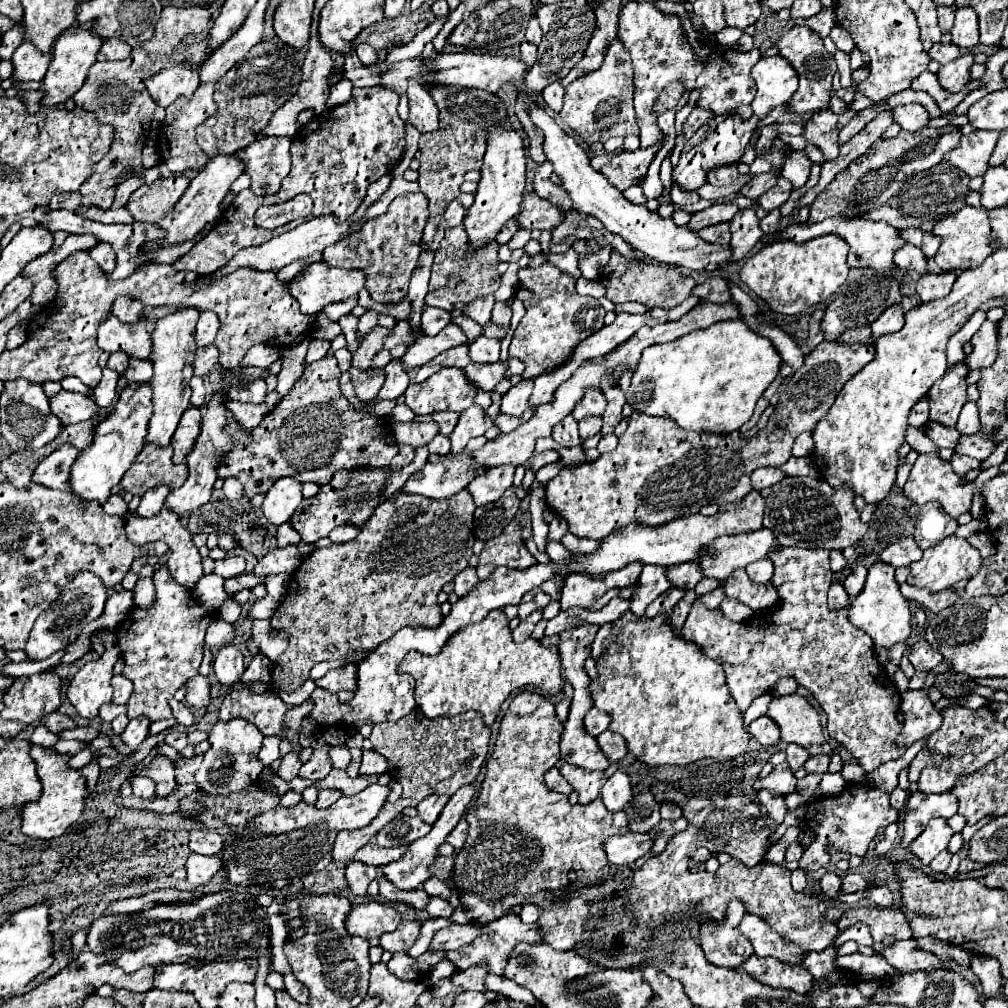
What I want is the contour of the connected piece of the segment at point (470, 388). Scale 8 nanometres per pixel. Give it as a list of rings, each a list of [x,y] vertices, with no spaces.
[[[442,368],[436,374],[432,374],[428,380],[420,384],[410,384],[404,392],[406,396],[406,406],[414,410],[414,414],[436,414],[442,410],[452,410],[452,412],[462,412],[474,404],[478,388],[472,380],[468,380],[466,372],[462,368]]]

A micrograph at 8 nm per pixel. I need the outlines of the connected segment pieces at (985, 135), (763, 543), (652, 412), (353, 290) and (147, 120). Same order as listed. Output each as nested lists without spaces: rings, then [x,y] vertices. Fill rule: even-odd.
[[[976,130],[960,140],[960,146],[952,152],[948,152],[948,162],[952,166],[966,172],[966,176],[976,178],[984,176],[988,170],[988,158],[996,146],[998,132],[996,130]]]
[[[756,530],[756,534],[736,534],[736,538],[716,538],[704,558],[698,562],[704,566],[706,578],[716,578],[724,582],[734,570],[746,568],[756,560],[770,558],[770,552],[778,548],[776,536],[768,530]]]
[[[726,320],[716,322],[712,328],[694,330],[684,338],[672,340],[668,344],[654,344],[642,352],[640,364],[632,374],[630,390],[626,392],[626,402],[632,404],[638,412],[648,416],[672,418],[684,430],[702,430],[708,434],[728,434],[738,430],[744,422],[750,420],[758,398],[774,382],[782,358],[768,338],[752,332],[744,320]]]
[[[314,262],[308,266],[306,274],[292,282],[292,296],[300,302],[304,314],[320,312],[326,304],[346,300],[356,296],[366,286],[366,272],[364,270],[344,270],[344,268],[330,268],[324,262]]]
[[[172,6],[164,8],[160,22],[156,24],[154,36],[148,42],[132,48],[128,60],[96,62],[90,68],[84,86],[72,98],[78,108],[90,110],[100,124],[110,124],[114,128],[114,138],[106,156],[92,166],[90,178],[80,186],[82,206],[110,208],[114,200],[116,178],[126,170],[126,166],[132,164],[132,174],[140,174],[140,170],[144,170],[140,152],[148,140],[152,114],[158,108],[158,102],[148,94],[148,90],[144,88],[144,82],[152,74],[158,74],[168,66],[172,52],[182,38],[194,32],[202,32],[204,26],[208,26],[208,22],[210,22],[210,14],[204,8],[184,8],[184,10],[176,10]],[[126,160],[134,160],[134,162],[126,162]]]

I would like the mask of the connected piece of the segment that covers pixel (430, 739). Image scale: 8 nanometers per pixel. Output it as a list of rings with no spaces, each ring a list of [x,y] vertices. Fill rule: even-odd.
[[[414,708],[410,714],[396,722],[376,724],[370,742],[374,744],[374,750],[388,760],[388,766],[394,766],[390,776],[402,782],[404,792],[396,804],[386,804],[380,812],[380,818],[372,820],[364,830],[342,830],[334,842],[332,862],[350,862],[354,854],[384,826],[384,822],[398,816],[406,806],[418,806],[430,794],[452,796],[462,786],[472,784],[480,774],[482,764],[486,762],[488,740],[490,730],[484,726],[480,714],[474,712],[464,712],[456,718],[430,720],[420,714],[420,708]]]

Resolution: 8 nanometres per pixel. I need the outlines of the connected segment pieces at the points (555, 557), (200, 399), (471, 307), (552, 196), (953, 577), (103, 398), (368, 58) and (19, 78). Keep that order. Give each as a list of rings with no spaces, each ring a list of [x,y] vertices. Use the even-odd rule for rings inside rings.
[[[548,540],[548,544],[546,544],[546,554],[556,564],[566,564],[566,562],[572,562],[572,558],[574,558],[560,542],[552,542],[552,540]]]
[[[192,378],[190,380],[190,388],[192,388],[192,406],[202,406],[204,404],[204,382],[202,378]]]
[[[484,296],[484,298],[476,298],[474,302],[470,302],[466,308],[464,308],[464,314],[468,318],[472,318],[474,322],[478,324],[486,324],[490,320],[490,312],[494,308],[496,300],[494,296]]]
[[[540,162],[536,164],[536,174],[534,174],[534,192],[546,200],[550,200],[552,204],[560,206],[562,210],[570,210],[572,204],[568,202],[568,194],[564,194],[564,190],[560,190],[560,186],[550,182],[550,174],[552,174],[552,162]]]
[[[948,536],[940,544],[932,546],[932,548],[926,548],[924,556],[918,562],[910,564],[908,584],[918,586],[918,588],[926,588],[930,592],[940,592],[940,590],[950,588],[958,580],[972,578],[980,570],[980,566],[982,566],[982,558],[980,558],[978,550],[966,538]]]
[[[110,368],[102,370],[102,380],[96,384],[94,390],[94,400],[98,402],[98,406],[108,408],[112,404],[112,400],[116,398],[116,382],[118,382],[118,374],[112,372]]]
[[[358,44],[356,46],[356,54],[358,54],[358,58],[362,60],[364,66],[376,62],[376,50],[372,46],[368,46],[368,44]]]
[[[22,42],[12,54],[12,64],[14,64],[12,80],[14,82],[24,82],[24,80],[44,78],[44,74],[48,70],[50,56],[52,54],[40,54],[40,50]]]

